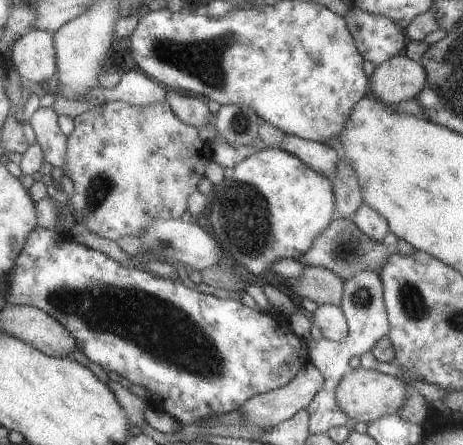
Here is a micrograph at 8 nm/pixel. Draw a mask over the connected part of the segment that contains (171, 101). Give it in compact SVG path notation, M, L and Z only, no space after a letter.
M167 89L166 93L165 100L181 121L197 129L209 122L214 124L215 116L211 114L211 111L201 99L190 94L183 95L175 89Z

